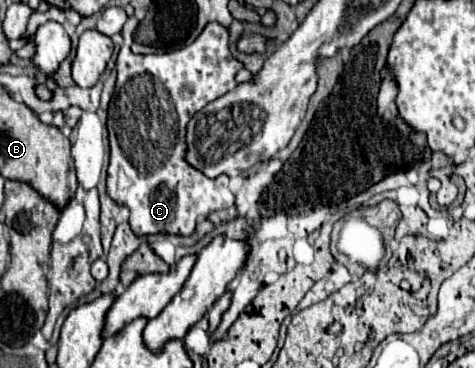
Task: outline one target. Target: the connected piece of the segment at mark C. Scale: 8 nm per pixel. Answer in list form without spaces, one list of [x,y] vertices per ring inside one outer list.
[[[218,23],[206,25],[202,35],[192,45],[186,45],[178,51],[170,51],[162,55],[134,55],[128,45],[120,49],[116,61],[118,81],[108,109],[108,131],[110,131],[108,195],[130,209],[130,227],[134,229],[134,233],[192,235],[198,217],[206,219],[210,211],[228,209],[234,205],[234,195],[228,189],[226,175],[208,179],[206,175],[186,165],[184,135],[186,135],[186,123],[198,109],[202,109],[206,103],[214,101],[214,97],[220,97],[222,93],[228,93],[230,89],[234,89],[234,85],[238,85],[234,77],[240,69],[242,63],[238,63],[230,55],[228,29]]]

